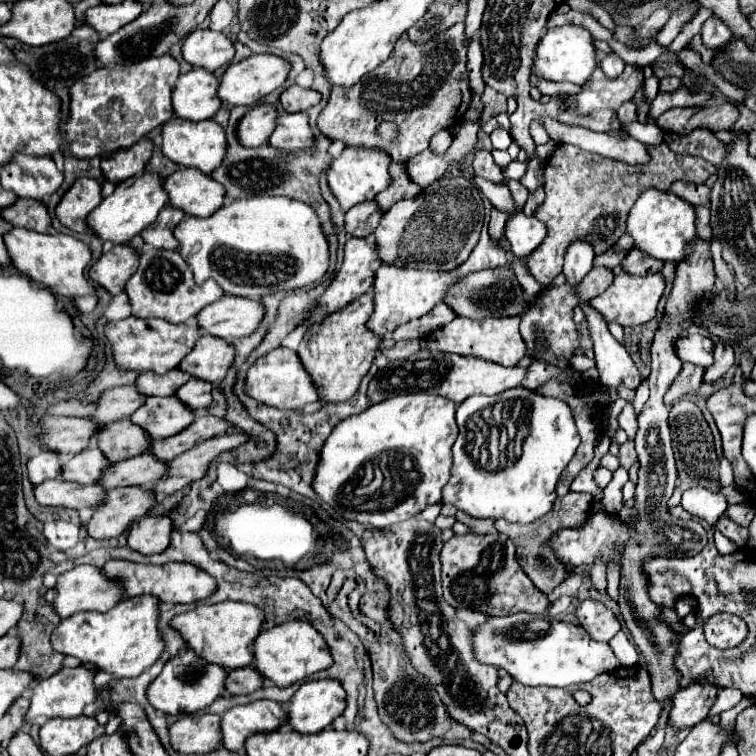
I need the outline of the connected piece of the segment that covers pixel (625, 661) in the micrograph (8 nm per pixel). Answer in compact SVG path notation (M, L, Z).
M619 631L619 633L609 641L609 647L613 649L613 653L615 653L615 657L619 659L621 665L631 667L631 665L637 665L637 663L639 663L639 653L637 653L635 645L627 639L627 635L625 635L623 631Z

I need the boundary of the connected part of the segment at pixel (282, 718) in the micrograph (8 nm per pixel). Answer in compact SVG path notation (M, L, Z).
M253 701L237 705L221 715L223 747L233 753L245 753L243 743L253 733L269 733L287 721L285 709L275 701Z

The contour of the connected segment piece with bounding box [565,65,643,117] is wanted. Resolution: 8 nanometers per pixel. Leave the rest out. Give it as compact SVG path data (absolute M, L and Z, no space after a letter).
M626 65L621 77L610 79L597 67L593 75L581 85L581 93L565 99L565 105L575 115L583 117L595 109L617 109L621 103L632 99L643 85L643 71L636 65Z

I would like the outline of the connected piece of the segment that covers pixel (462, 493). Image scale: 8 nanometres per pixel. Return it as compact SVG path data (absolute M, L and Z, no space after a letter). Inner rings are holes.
M525 387L495 397L475 395L459 405L457 425L459 435L453 445L453 469L451 479L443 489L443 503L451 503L475 519L507 519L513 523L533 523L549 513L557 499L557 479L579 445L579 433L567 403L553 397L541 397ZM503 399L523 399L525 411L521 415L519 431L523 431L525 437L519 457L509 465L505 463L493 469L479 463L481 447L487 445L487 441L483 437L483 427L477 423L485 423L487 427L487 415L493 411L493 405Z

